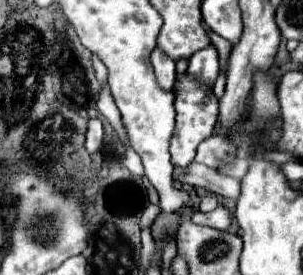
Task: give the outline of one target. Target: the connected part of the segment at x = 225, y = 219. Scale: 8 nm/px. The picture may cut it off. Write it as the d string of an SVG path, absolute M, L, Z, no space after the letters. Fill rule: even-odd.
M223 206L215 208L213 212L207 212L207 214L195 212L195 214L191 216L191 222L193 222L193 224L209 226L209 228L215 228L215 230L227 230L227 228L231 226L231 220L233 220L231 212L229 212L227 208L223 208Z

